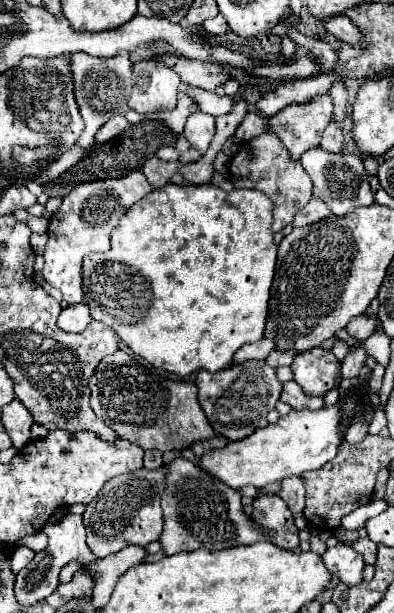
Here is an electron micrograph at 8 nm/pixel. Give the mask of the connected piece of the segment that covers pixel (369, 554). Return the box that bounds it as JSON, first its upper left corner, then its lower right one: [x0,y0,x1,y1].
[351,538,377,564]

